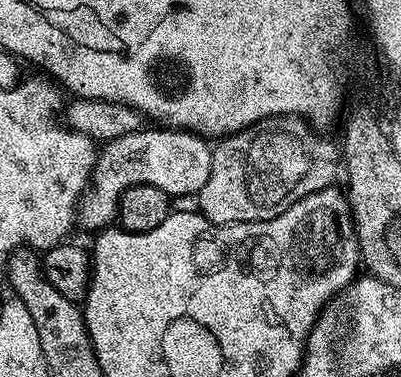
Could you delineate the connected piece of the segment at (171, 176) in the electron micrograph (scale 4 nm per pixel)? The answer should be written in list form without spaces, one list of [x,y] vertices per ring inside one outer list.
[[[159,125],[144,126],[142,131],[129,133],[125,137],[108,139],[102,144],[95,161],[95,170],[91,182],[77,208],[78,230],[98,233],[104,227],[112,226],[119,213],[119,199],[133,185],[157,185],[166,195],[198,195],[199,191],[209,181],[209,169],[213,169],[212,144],[202,135],[194,135],[191,131],[164,129]]]

